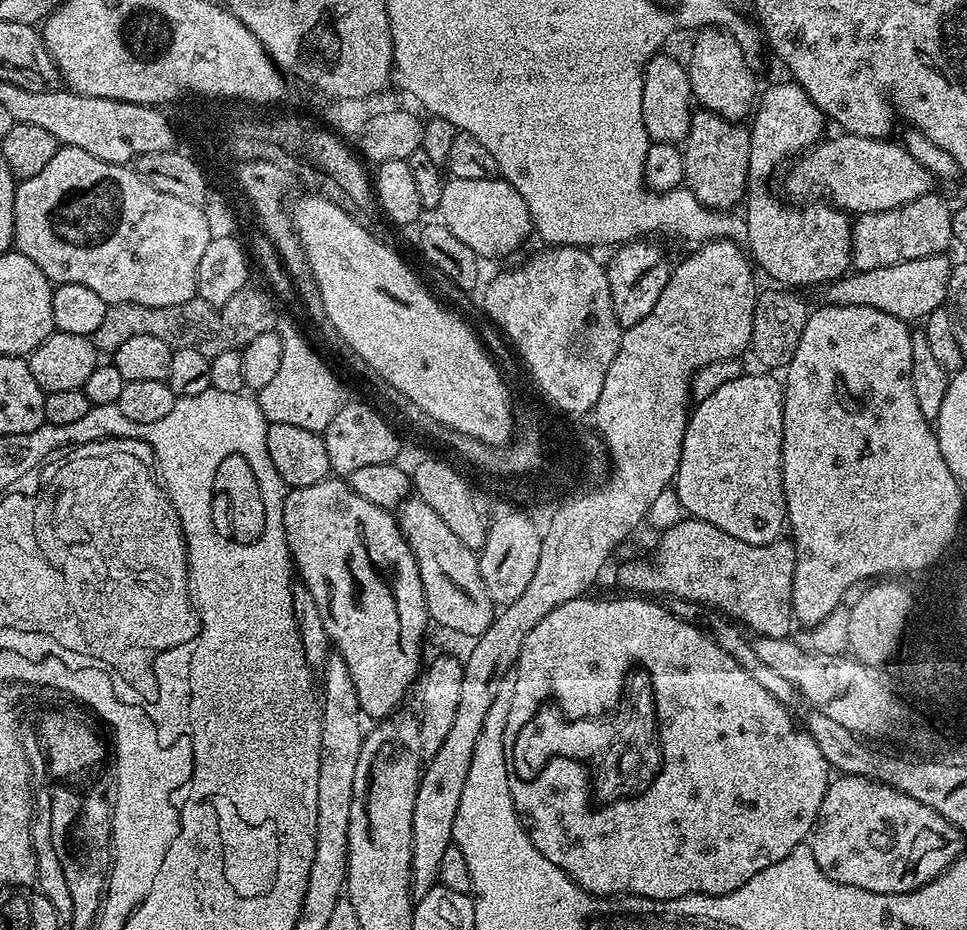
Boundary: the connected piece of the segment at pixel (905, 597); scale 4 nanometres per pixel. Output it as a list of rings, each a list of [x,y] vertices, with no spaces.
[[[872,582],[865,587],[862,599],[854,602],[850,608],[850,628],[848,647],[851,655],[861,664],[880,670],[896,656],[900,648],[900,639],[904,636],[904,627],[912,616],[912,596],[900,584],[892,582]]]

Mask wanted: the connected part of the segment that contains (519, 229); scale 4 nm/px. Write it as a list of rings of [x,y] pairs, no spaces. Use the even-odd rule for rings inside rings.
[[[503,178],[454,179],[445,181],[442,199],[436,209],[452,234],[474,250],[482,260],[502,258],[512,253],[533,231],[525,199]]]

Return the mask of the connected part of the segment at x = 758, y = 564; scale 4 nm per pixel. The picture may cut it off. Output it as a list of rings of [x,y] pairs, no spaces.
[[[682,518],[675,524],[673,528],[665,528],[659,533],[660,545],[656,548],[652,560],[646,562],[644,560],[632,560],[621,566],[616,572],[616,580],[625,588],[628,594],[648,594],[644,592],[653,592],[653,597],[667,598],[669,596],[677,596],[678,598],[686,598],[695,604],[703,604],[705,608],[713,609],[723,614],[727,619],[743,626],[749,633],[756,636],[765,636],[766,638],[785,639],[789,635],[788,632],[794,628],[794,617],[792,614],[792,587],[794,586],[794,566],[796,565],[796,545],[791,539],[781,538],[775,540],[773,544],[747,544],[738,538],[734,538],[734,534],[726,534],[726,530],[718,530],[718,526],[710,526],[710,522],[698,520],[695,518]]]

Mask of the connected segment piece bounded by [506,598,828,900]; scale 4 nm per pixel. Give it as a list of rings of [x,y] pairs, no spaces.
[[[624,598],[628,600],[588,599],[571,600],[554,610],[550,610],[550,614],[546,614],[546,618],[542,618],[542,622],[538,622],[538,626],[534,626],[534,630],[530,630],[530,634],[526,634],[526,642],[522,646],[522,654],[516,660],[514,679],[510,684],[512,697],[507,697],[506,700],[508,706],[508,713],[506,714],[507,741],[512,741],[517,729],[525,724],[525,721],[528,721],[528,716],[532,714],[532,708],[536,708],[536,704],[540,704],[540,700],[544,700],[544,696],[548,696],[548,692],[552,692],[552,696],[556,696],[556,700],[560,700],[560,704],[564,704],[564,708],[568,708],[568,712],[572,712],[574,716],[585,716],[588,713],[604,709],[616,700],[621,679],[624,678],[625,668],[628,668],[634,660],[643,660],[649,668],[654,670],[657,691],[660,692],[661,715],[663,716],[663,724],[666,725],[664,733],[671,737],[667,768],[664,769],[664,778],[660,778],[656,787],[656,790],[660,790],[660,794],[644,796],[644,799],[636,800],[633,805],[593,812],[589,811],[585,805],[584,771],[581,771],[578,765],[571,764],[566,760],[564,763],[557,761],[548,770],[548,798],[542,798],[542,818],[538,824],[534,824],[536,826],[534,836],[528,836],[530,842],[534,842],[534,846],[538,846],[538,854],[542,854],[542,858],[550,858],[550,862],[554,862],[554,866],[561,868],[571,880],[576,881],[583,892],[588,892],[591,896],[607,896],[609,898],[641,896],[651,900],[673,900],[683,896],[730,894],[741,888],[746,882],[750,882],[750,878],[754,878],[754,874],[762,874],[762,870],[766,870],[766,866],[774,866],[774,862],[782,862],[782,858],[786,858],[786,854],[790,854],[790,850],[794,850],[809,839],[812,829],[816,826],[822,798],[828,789],[828,780],[826,776],[823,776],[823,772],[826,772],[828,768],[826,758],[822,758],[822,750],[818,750],[818,742],[814,742],[812,735],[797,721],[797,725],[792,721],[793,713],[785,708],[784,704],[778,702],[774,698],[774,694],[769,694],[752,675],[746,674],[746,670],[742,670],[742,666],[738,666],[738,662],[734,662],[734,658],[730,658],[730,654],[722,652],[718,645],[712,641],[711,636],[703,632],[701,628],[695,628],[690,622],[678,618],[660,602],[647,604],[644,601],[647,599],[644,598]]]

